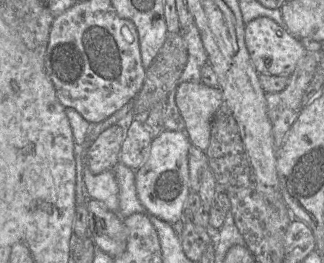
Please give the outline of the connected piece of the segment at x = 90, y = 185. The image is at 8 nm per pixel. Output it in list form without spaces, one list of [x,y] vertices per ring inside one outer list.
[[[84,164],[84,183],[88,198],[102,202],[110,211],[119,211],[119,186],[112,169],[93,174]]]

